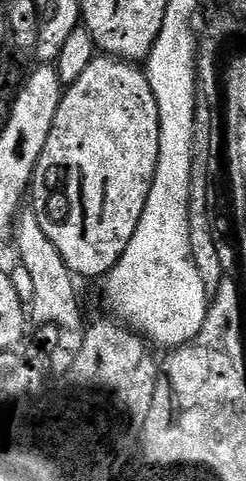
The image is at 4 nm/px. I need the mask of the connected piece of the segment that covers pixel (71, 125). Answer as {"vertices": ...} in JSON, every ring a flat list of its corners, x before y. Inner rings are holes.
{"vertices":[[97,56,75,83,64,89,57,116,53,116,49,140,41,148,29,187,29,202,35,205,33,217,39,222,41,232,52,242,72,275,79,278,102,279,117,265,129,240,133,240,133,232,137,232,157,172,157,100,146,73,135,66,138,65,114,56]]}

